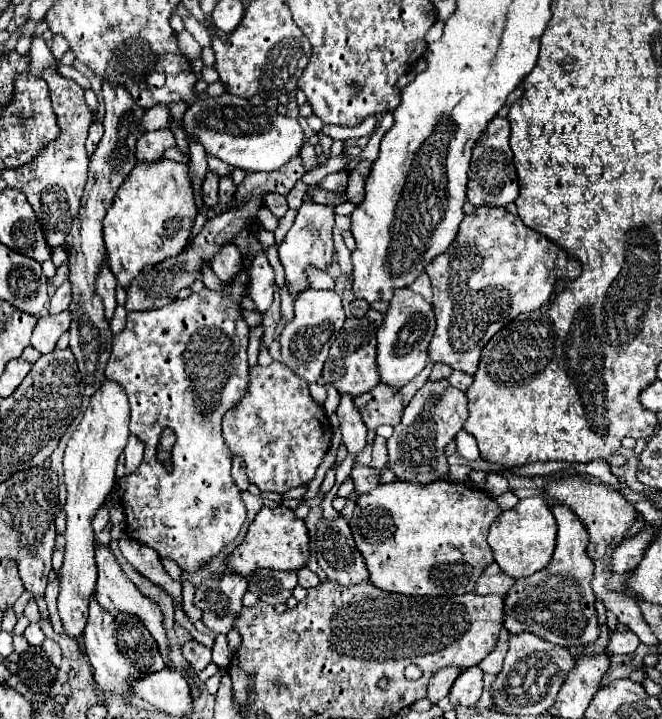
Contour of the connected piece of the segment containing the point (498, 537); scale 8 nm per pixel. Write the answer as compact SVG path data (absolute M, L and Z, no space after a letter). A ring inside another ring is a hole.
M528 497L520 499L510 511L504 511L490 527L488 543L494 551L494 561L500 565L504 573L510 577L528 577L536 571L544 569L556 549L556 533L558 525L556 519L546 503L544 497Z

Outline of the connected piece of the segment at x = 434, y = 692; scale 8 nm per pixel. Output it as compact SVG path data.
M440 669L428 683L428 699L432 703L438 703L440 699L444 699L450 693L450 687L458 677L458 673L460 669Z

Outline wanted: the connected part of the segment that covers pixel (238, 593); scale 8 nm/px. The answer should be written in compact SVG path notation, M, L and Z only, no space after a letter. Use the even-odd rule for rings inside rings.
M226 571L220 579L206 579L194 595L204 615L202 621L214 633L228 633L234 629L234 621L240 615L242 597L248 591L246 577Z

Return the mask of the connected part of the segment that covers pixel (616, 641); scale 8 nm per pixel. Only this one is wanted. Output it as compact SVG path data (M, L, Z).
M612 633L610 635L610 643L608 643L608 653L616 655L616 653L634 653L634 649L640 645L640 639L632 633Z

